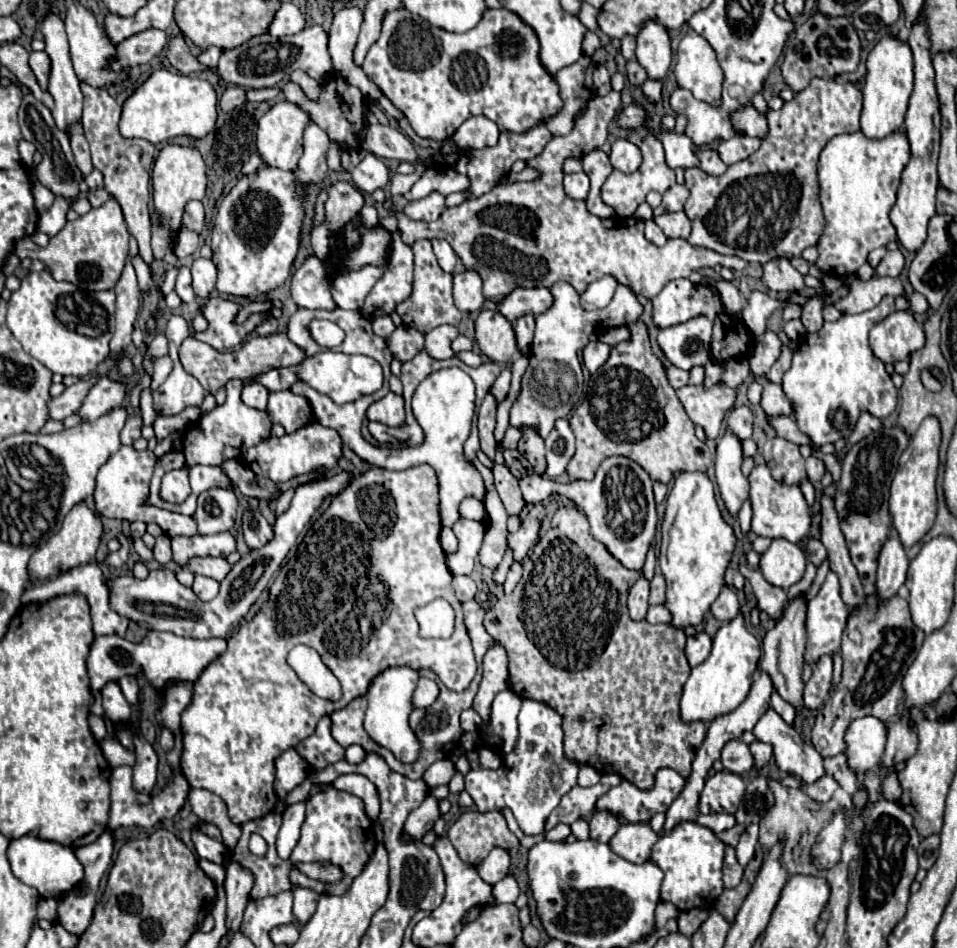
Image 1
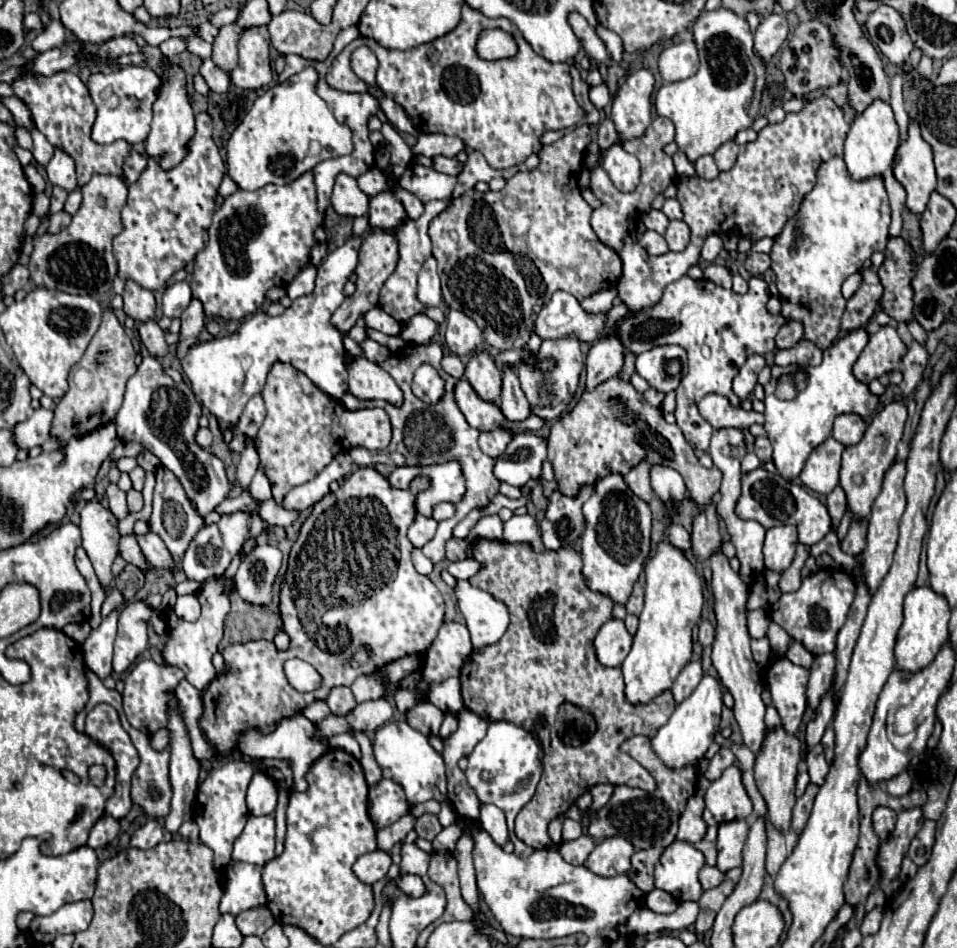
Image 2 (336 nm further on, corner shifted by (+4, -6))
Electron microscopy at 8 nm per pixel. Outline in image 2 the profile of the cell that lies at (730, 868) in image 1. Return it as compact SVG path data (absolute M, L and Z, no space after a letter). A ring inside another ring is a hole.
M704 865L704 867L700 869L700 883L702 883L704 889L714 889L714 887L718 887L722 881L724 881L724 873L722 873L718 867L708 867L708 865Z

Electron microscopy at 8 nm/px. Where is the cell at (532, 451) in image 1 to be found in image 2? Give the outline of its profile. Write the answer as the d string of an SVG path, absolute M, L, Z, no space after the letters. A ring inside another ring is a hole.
M462 379L456 385L454 395L456 395L456 403L458 403L460 411L464 413L466 421L478 431L508 429L512 435L516 435L520 431L536 431L544 425L544 421L534 414L520 423L512 423L512 421L504 419L504 413L500 411L500 407L496 403L488 403L488 401L480 399L466 379Z

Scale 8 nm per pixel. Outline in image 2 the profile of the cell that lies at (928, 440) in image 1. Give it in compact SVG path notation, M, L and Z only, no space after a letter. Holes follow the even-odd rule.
M896 461L884 475L884 483L882 483L882 491L876 497L874 505L872 505L872 515L868 521L868 537L866 537L866 549L862 553L864 559L864 579L868 589L874 593L878 589L878 585L882 583L884 575L888 573L888 567L892 565L892 555L896 551L896 539L898 539L898 527L900 527L900 519L906 507L906 495L904 495L904 475L906 475L906 463L904 461Z

